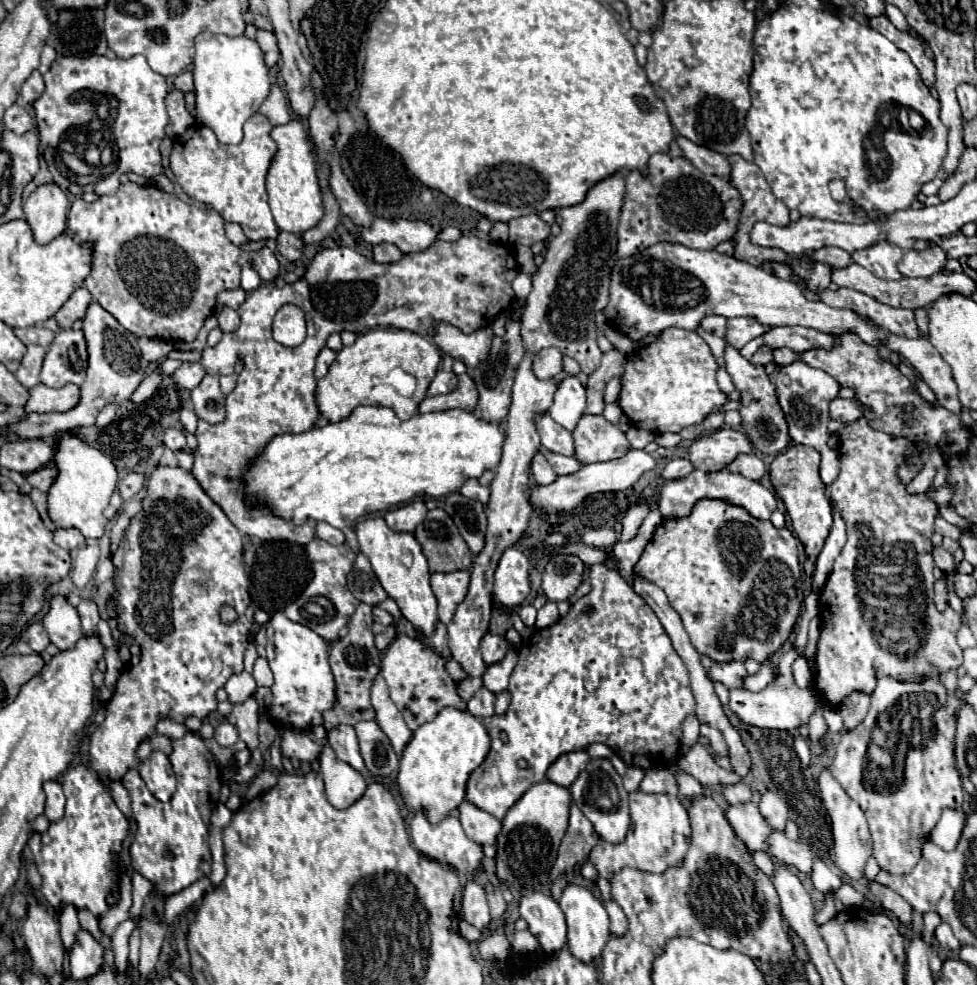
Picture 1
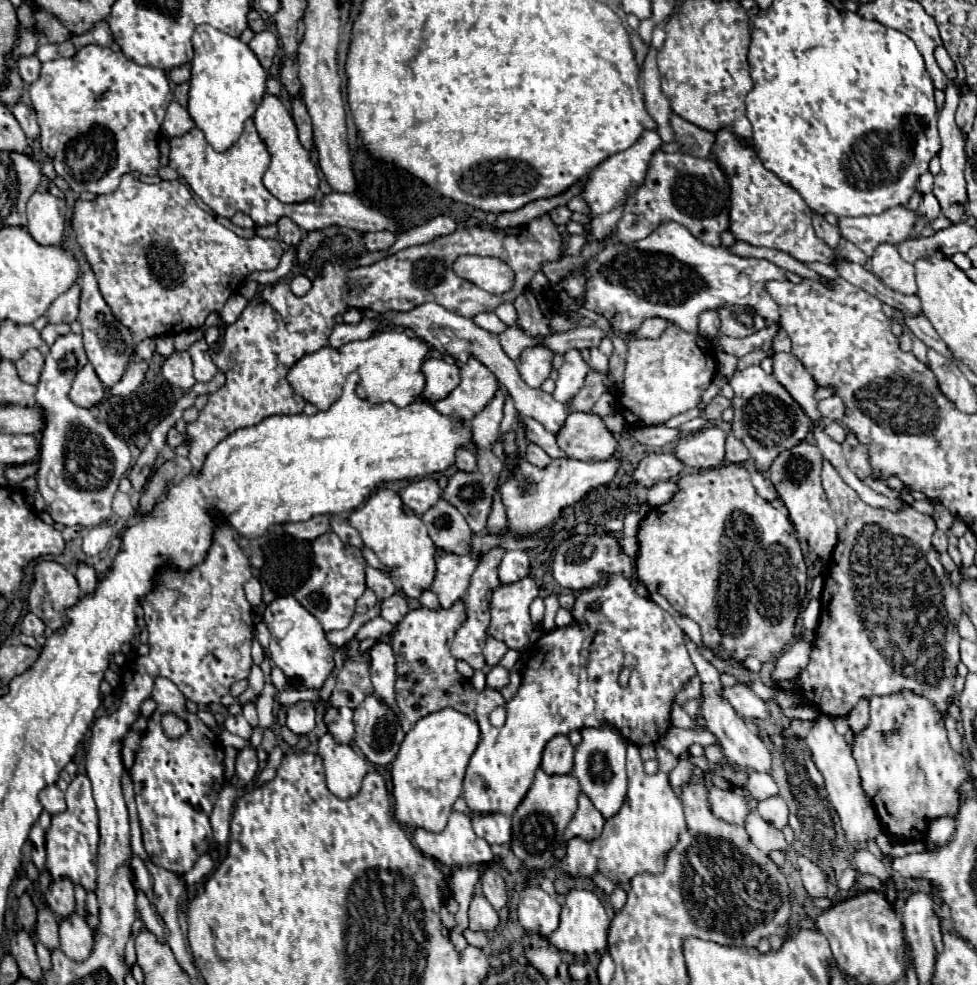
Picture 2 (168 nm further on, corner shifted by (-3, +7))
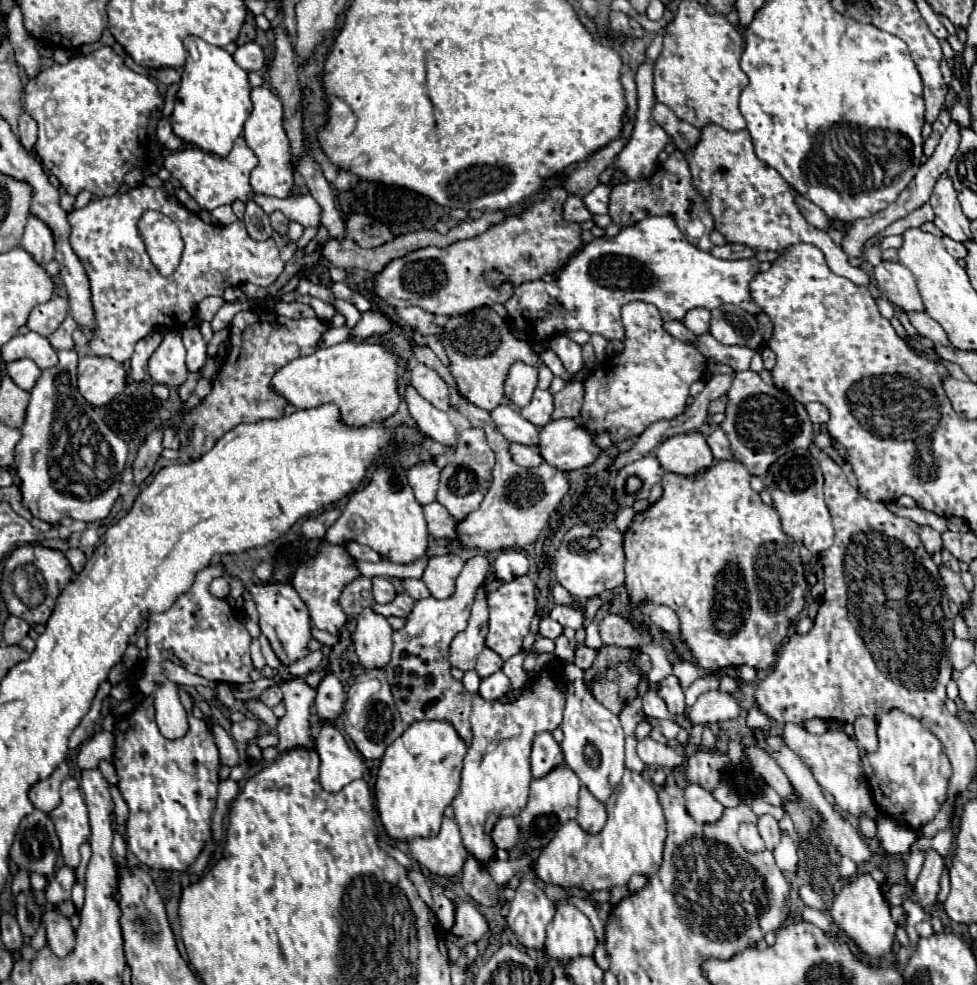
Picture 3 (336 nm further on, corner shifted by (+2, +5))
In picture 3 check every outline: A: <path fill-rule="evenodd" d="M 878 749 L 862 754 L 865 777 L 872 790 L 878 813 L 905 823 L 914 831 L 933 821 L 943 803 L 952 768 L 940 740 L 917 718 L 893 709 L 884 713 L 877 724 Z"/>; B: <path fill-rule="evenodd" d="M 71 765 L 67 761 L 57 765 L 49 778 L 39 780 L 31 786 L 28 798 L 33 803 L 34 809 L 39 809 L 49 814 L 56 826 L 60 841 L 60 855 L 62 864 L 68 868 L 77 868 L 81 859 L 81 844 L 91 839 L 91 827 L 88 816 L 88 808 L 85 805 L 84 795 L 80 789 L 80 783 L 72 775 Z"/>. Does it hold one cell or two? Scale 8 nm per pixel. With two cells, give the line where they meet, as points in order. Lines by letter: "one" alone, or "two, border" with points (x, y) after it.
A: one
B: two, border (72, 775), (67, 776), (59, 784), (60, 802), (49, 814)

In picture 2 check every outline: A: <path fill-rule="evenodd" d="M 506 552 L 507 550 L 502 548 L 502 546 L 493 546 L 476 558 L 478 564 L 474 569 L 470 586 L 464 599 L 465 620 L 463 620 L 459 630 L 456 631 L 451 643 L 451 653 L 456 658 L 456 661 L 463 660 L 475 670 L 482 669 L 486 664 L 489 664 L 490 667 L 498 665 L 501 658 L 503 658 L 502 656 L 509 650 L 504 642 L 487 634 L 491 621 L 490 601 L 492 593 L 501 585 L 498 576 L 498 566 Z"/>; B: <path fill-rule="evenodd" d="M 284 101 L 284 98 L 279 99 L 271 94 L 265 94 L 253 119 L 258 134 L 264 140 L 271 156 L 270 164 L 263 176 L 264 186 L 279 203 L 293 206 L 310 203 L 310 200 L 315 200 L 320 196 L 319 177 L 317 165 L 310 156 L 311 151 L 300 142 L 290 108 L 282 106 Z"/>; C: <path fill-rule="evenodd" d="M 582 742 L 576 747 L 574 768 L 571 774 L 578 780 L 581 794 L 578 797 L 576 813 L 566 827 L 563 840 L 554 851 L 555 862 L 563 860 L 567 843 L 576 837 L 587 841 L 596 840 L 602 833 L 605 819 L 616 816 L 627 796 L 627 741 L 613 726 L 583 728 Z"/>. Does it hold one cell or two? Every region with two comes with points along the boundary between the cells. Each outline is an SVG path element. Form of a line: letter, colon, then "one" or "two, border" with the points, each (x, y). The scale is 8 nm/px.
A: two, border (488, 634), (482, 650), (486, 663)
B: one
C: two, border (581, 793), (590, 800), (605, 818)

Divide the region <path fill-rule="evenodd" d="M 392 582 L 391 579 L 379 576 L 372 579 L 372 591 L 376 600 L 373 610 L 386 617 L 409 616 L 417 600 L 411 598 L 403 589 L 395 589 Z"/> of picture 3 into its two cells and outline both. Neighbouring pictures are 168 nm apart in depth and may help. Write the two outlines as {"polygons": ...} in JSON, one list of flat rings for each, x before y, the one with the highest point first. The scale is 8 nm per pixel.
{"polygons":[[[379,576,372,579,372,591,376,604,389,604,395,600,399,590,395,589,392,582,391,579]],[[403,589,399,590,397,596,393,602,389,604,376,604,373,606,373,610,376,610,379,614,383,616,399,616,406,617,409,616,413,607,415,607,417,600,416,598,411,598,409,594,404,592]]]}

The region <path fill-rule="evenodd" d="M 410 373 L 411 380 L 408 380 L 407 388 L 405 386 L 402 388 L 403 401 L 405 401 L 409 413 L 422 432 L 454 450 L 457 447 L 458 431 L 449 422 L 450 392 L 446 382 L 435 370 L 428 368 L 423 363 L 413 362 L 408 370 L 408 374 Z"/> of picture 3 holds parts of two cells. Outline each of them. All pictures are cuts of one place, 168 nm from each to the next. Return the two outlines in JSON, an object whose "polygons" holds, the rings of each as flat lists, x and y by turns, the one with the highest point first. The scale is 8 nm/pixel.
{"polygons":[[[413,362,408,370,411,373,411,380,408,384,413,385,415,390,428,400,438,410,448,413,450,409,450,392,446,382,433,370,423,363]],[[407,383,406,387,402,388,403,401,405,401,412,418,415,419,418,428,431,438,454,450,457,447,458,431,449,422,449,414,432,406,415,390,413,385]]]}

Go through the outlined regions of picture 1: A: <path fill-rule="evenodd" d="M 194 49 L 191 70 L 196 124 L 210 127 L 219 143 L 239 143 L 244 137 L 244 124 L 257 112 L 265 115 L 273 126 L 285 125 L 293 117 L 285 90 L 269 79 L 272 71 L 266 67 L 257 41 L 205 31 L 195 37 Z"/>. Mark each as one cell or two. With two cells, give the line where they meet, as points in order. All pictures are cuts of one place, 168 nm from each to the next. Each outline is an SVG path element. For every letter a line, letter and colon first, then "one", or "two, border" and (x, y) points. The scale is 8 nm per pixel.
A: two, border (273, 81), (268, 95), (258, 107), (258, 111)

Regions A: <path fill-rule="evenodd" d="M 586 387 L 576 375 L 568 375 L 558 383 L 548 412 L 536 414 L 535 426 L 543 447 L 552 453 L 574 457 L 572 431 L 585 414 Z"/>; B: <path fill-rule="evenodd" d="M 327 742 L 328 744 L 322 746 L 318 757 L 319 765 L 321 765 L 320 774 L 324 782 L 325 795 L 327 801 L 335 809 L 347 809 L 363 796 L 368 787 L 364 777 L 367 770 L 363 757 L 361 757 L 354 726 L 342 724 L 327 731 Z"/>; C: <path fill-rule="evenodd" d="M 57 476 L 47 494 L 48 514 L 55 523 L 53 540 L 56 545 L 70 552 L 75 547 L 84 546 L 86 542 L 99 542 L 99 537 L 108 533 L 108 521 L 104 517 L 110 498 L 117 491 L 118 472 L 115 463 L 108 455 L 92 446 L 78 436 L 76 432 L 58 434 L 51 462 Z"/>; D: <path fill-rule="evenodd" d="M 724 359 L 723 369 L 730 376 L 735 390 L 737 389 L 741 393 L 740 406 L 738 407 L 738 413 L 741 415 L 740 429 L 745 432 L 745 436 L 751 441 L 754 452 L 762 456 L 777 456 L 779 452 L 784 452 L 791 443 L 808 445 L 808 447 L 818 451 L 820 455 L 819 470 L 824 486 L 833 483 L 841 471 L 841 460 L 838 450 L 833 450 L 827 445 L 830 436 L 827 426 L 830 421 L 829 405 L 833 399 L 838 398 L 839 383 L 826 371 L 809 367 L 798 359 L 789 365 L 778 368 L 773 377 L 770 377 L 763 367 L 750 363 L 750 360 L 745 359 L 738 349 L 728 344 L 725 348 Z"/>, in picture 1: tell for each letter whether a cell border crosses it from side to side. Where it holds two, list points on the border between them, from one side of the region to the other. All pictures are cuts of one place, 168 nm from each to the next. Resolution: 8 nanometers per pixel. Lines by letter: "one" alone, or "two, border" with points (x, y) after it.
A: two, border (548, 411), (552, 418), (571, 432)
B: two, border (328, 743), (332, 751), (339, 758), (364, 774)
C: two, border (56, 528), (75, 528), (88, 539)
D: two, border (771, 377), (779, 406), (785, 417), (791, 442)

